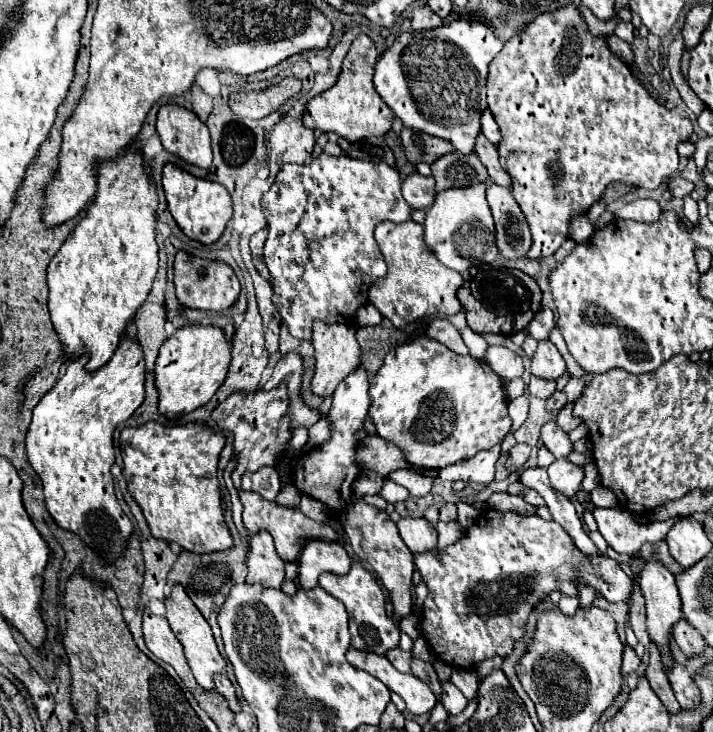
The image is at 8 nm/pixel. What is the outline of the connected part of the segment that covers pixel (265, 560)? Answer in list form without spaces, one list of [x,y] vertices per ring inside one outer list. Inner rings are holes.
[[[268,531],[254,533],[250,539],[246,583],[262,583],[264,587],[280,589],[286,579],[284,575],[284,561],[276,553],[272,535]]]

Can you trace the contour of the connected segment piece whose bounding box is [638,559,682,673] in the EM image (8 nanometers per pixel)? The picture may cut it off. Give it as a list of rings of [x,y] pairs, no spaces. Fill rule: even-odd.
[[[648,559],[640,579],[638,579],[644,599],[646,599],[646,627],[648,627],[648,635],[650,641],[658,647],[660,655],[662,655],[662,665],[664,671],[670,673],[672,665],[674,665],[674,653],[670,647],[670,637],[672,637],[672,627],[678,623],[678,619],[682,619],[682,611],[680,611],[680,597],[678,597],[678,589],[676,589],[676,581],[674,575],[660,563],[654,559]]]

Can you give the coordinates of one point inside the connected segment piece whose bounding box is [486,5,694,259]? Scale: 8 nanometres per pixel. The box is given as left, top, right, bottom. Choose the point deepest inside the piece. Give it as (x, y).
(573, 118)

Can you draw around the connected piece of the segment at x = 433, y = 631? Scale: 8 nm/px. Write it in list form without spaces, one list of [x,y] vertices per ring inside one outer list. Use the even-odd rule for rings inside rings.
[[[484,509],[476,523],[464,531],[464,535],[450,545],[440,559],[432,553],[416,555],[416,567],[428,585],[428,597],[422,605],[422,637],[432,647],[434,655],[446,665],[470,669],[480,661],[496,655],[506,657],[514,651],[514,643],[526,635],[526,619],[532,609],[544,601],[550,593],[550,579],[555,580],[561,594],[579,598],[575,581],[592,587],[606,601],[628,601],[634,589],[634,579],[628,577],[622,567],[608,555],[584,555],[572,547],[570,535],[554,521],[546,521],[538,515],[502,513],[496,509]]]

